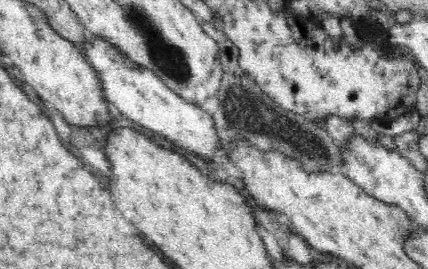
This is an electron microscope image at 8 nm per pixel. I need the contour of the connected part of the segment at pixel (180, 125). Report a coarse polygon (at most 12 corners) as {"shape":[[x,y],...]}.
{"shape":[[87,34],[104,96],[148,134],[213,160],[211,114]]}

